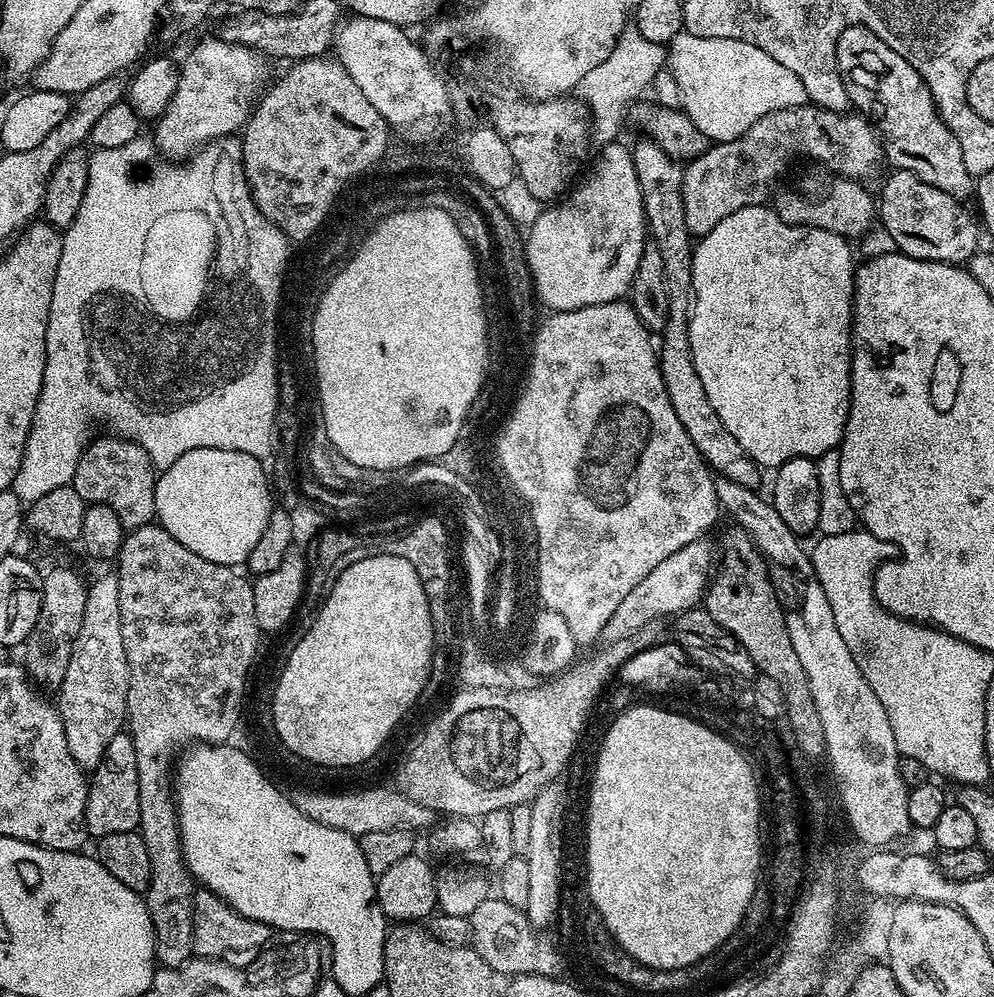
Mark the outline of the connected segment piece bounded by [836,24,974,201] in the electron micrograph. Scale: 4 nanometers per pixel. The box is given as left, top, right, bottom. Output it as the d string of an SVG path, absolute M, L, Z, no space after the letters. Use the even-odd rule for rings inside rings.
M861 24L853 28L842 30L842 34L836 43L836 71L844 89L848 95L849 105L859 115L867 118L872 127L876 129L881 141L882 152L893 165L893 169L909 172L918 177L922 182L950 194L955 200L967 201L974 192L974 177L970 170L966 170L966 162L962 162L962 146L958 146L958 138L954 138L952 131L942 122L942 118L936 109L934 98L926 86L926 82L878 34L874 34L869 28L863 28Z

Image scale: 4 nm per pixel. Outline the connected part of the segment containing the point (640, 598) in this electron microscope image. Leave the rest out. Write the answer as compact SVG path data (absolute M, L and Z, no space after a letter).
M701 538L690 542L690 546L682 546L682 550L658 562L658 566L654 566L654 570L650 570L650 574L646 574L646 578L642 578L642 582L638 582L638 586L634 586L634 590L630 590L630 594L618 602L618 610L614 610L606 622L603 639L610 641L624 638L626 634L638 630L638 626L646 626L646 622L672 618L688 608L697 607L704 599L714 571L714 544L710 541Z

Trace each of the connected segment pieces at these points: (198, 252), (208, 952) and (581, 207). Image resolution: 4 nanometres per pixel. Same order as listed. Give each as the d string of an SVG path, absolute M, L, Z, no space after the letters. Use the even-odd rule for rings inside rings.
M137 138L132 142L126 142L126 146L98 148L89 155L88 177L86 178L86 188L85 193L82 194L81 205L72 224L63 229L62 258L58 258L58 274L54 274L54 294L50 298L50 314L48 315L48 325L46 326L46 370L42 378L42 390L38 398L38 406L34 410L34 422L26 440L22 462L18 466L18 474L14 474L14 482L10 489L21 502L31 502L38 498L43 498L45 494L50 494L50 490L58 490L58 486L66 486L72 483L74 470L82 458L84 449L90 443L88 431L95 424L109 424L112 427L109 429L113 433L123 436L126 440L133 440L135 444L142 446L142 450L146 450L146 454L150 454L150 462L157 470L169 468L175 460L182 458L182 454L186 454L190 450L198 450L199 448L217 448L218 450L248 448L246 454L268 452L268 428L272 428L272 396L276 396L276 380L272 380L272 308L276 308L276 284L280 284L280 271L289 270L290 268L290 261L288 262L290 241L287 236L284 236L281 240L254 240L254 238L258 238L258 234L262 230L258 228L254 218L248 218L248 212L242 212L242 214L238 212L238 240L234 240L236 234L230 234L232 228L230 228L230 222L226 222L226 216L230 216L230 214L224 214L224 204L218 202L218 172L222 172L222 138L205 144L187 162L169 162L167 159L162 158L151 139L144 139ZM252 380L256 380L256 384L260 384L260 380L264 380L264 404L256 404L256 408L252 408L252 388L248 388L248 384L252 384Z
M200 886L194 894L194 953L223 960L232 968L247 968L257 963L262 948L267 944L273 929L268 924L238 915L218 894Z
M620 142L605 144L599 151L600 157L591 161L592 169L591 164L587 169L588 177L586 172L563 199L545 207L526 232L534 296L552 312L569 312L627 297L638 270L646 225L632 153Z

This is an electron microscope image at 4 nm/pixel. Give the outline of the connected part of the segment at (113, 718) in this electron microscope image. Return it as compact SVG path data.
M109 574L88 584L82 630L78 630L74 650L70 654L70 666L66 666L66 678L62 678L58 689L58 707L66 730L66 746L70 746L70 754L80 768L95 770L98 762L102 762L102 754L106 754L110 738L125 727L129 686L130 666L126 662L126 649L122 647L118 578Z

